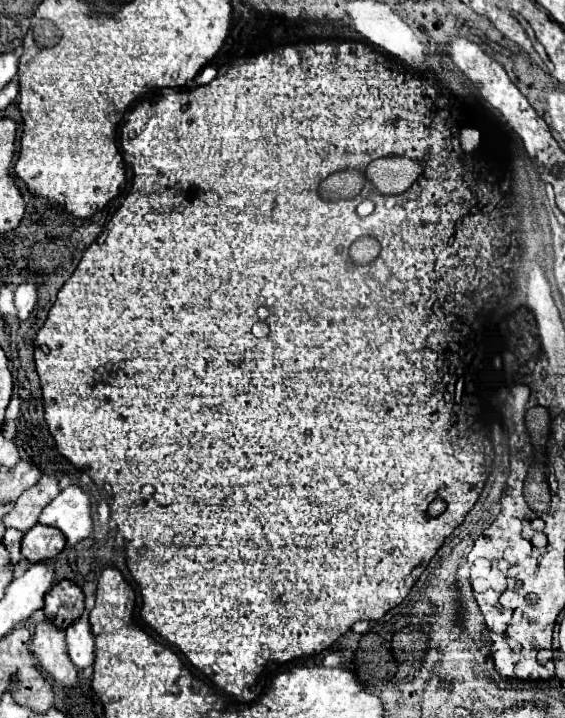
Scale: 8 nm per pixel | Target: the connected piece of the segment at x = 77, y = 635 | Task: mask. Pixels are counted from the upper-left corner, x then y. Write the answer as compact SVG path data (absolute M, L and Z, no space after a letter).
M77 620L73 626L65 630L67 634L67 654L77 670L83 670L93 664L95 658L95 642L91 634L89 622Z

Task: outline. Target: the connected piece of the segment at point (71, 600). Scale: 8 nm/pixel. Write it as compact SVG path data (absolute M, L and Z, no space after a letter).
M61 580L45 596L45 608L43 608L45 620L65 630L83 614L83 606L85 606L85 596L81 588L69 580Z

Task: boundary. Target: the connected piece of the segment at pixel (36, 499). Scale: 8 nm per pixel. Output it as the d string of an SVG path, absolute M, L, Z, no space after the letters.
M41 476L33 488L27 488L19 496L13 510L3 518L5 528L17 528L21 532L31 530L37 524L41 510L57 496L57 492L61 492L57 480L53 476Z

